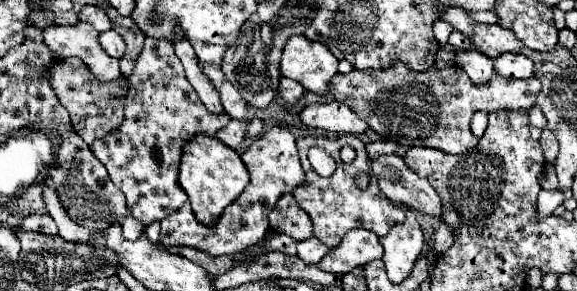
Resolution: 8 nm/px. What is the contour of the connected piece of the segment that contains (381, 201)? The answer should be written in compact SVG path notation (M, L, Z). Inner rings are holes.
M358 139L358 145L354 141L354 149L356 149L356 159L352 163L342 163L342 159L336 155L338 167L336 167L334 175L328 179L326 189L320 189L316 185L298 185L292 191L298 205L310 215L312 225L314 225L314 235L326 247L336 247L340 243L342 235L346 235L346 231L350 231L354 227L362 227L362 229L376 233L378 237L384 237L392 229L394 223L402 223L402 219L404 219L404 211L380 193L374 175L370 175L366 145ZM360 173L370 175L370 183L366 189L360 189L356 185L356 175L360 175Z

